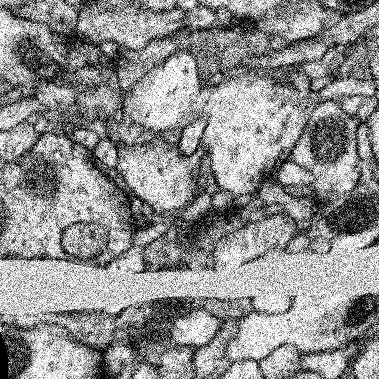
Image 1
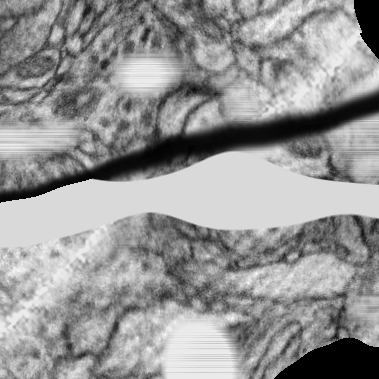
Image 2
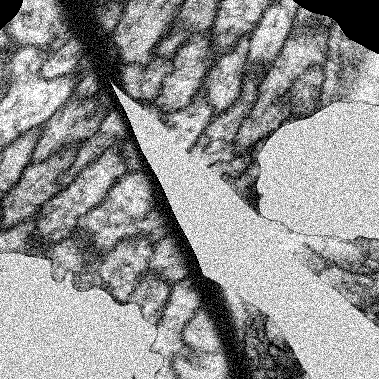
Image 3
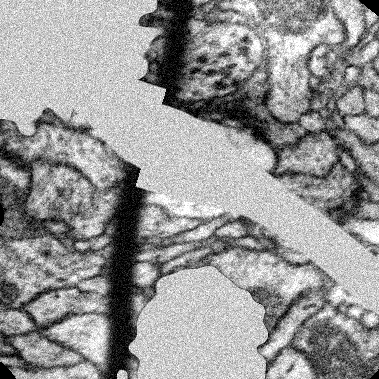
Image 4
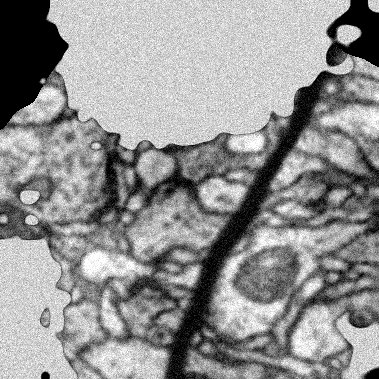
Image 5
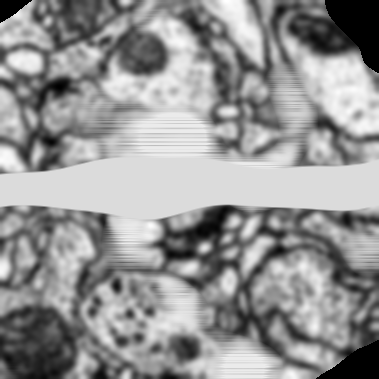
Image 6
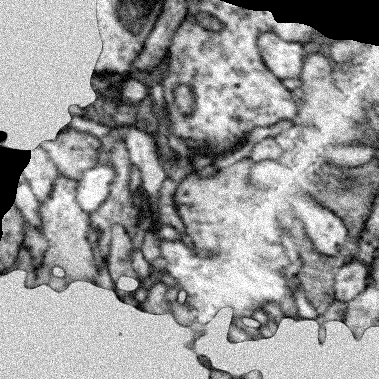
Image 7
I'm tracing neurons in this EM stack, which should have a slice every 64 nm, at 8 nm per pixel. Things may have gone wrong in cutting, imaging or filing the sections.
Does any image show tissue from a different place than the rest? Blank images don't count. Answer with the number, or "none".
3

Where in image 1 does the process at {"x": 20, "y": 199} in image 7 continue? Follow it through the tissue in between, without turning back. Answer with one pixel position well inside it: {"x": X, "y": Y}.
{"x": 243, "y": 374}

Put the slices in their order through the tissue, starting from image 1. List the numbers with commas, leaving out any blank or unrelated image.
1, 7, 5, 4, 6, 2

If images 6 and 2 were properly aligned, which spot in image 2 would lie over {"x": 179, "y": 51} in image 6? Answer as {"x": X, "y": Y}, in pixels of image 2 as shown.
{"x": 284, "y": 155}

